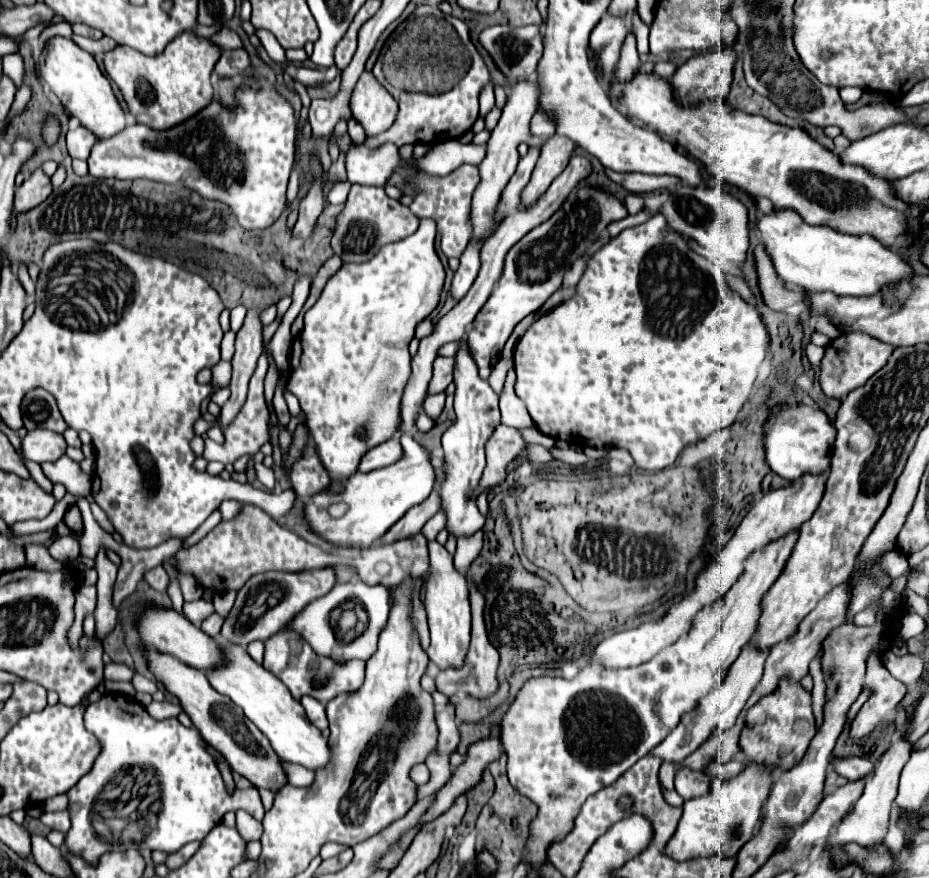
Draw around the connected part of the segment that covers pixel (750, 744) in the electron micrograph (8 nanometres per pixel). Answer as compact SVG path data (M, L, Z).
M784 682L774 694L764 696L752 710L748 710L746 726L740 734L740 746L750 764L788 770L802 760L814 734L816 722L812 714L810 692L806 692L800 684Z

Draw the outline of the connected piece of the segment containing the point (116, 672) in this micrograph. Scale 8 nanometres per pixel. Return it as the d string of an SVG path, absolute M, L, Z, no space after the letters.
M111 662L104 666L104 675L106 675L106 679L130 681L132 680L134 674L135 670L130 669L124 664Z

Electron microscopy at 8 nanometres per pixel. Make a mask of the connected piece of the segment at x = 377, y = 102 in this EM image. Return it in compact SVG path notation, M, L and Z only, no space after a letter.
M366 70L352 92L350 110L352 118L364 128L366 136L378 136L394 124L398 104L392 94L374 78L374 74Z

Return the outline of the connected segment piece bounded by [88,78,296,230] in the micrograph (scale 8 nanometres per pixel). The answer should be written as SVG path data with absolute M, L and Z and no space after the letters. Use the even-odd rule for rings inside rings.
M266 78L258 80L262 90L244 88L238 96L240 106L236 110L226 110L216 98L210 106L198 112L194 118L178 124L168 132L156 132L142 124L128 124L116 136L108 140L98 140L88 158L88 170L96 178L120 178L134 180L146 178L166 184L184 184L190 190L196 190L204 198L214 198L232 208L238 222L246 230L264 230L272 226L278 216L286 210L286 188L290 170L294 164L294 138L296 138L296 120L292 106L274 92Z

